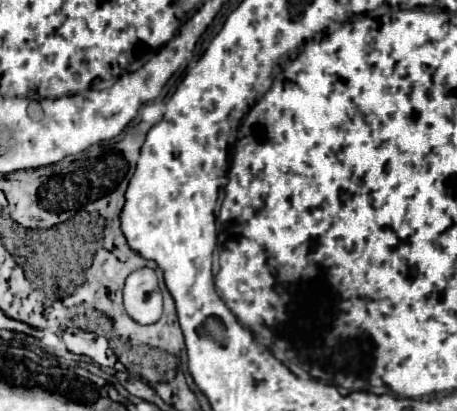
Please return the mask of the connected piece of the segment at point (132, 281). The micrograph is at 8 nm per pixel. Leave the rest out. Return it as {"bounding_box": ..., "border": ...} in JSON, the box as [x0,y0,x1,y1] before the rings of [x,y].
{"bounding_box":[123,269,161,325],"border":[[[139,269],[127,277],[123,303],[129,317],[139,325],[153,325],[161,319],[161,291],[153,269]]]}

